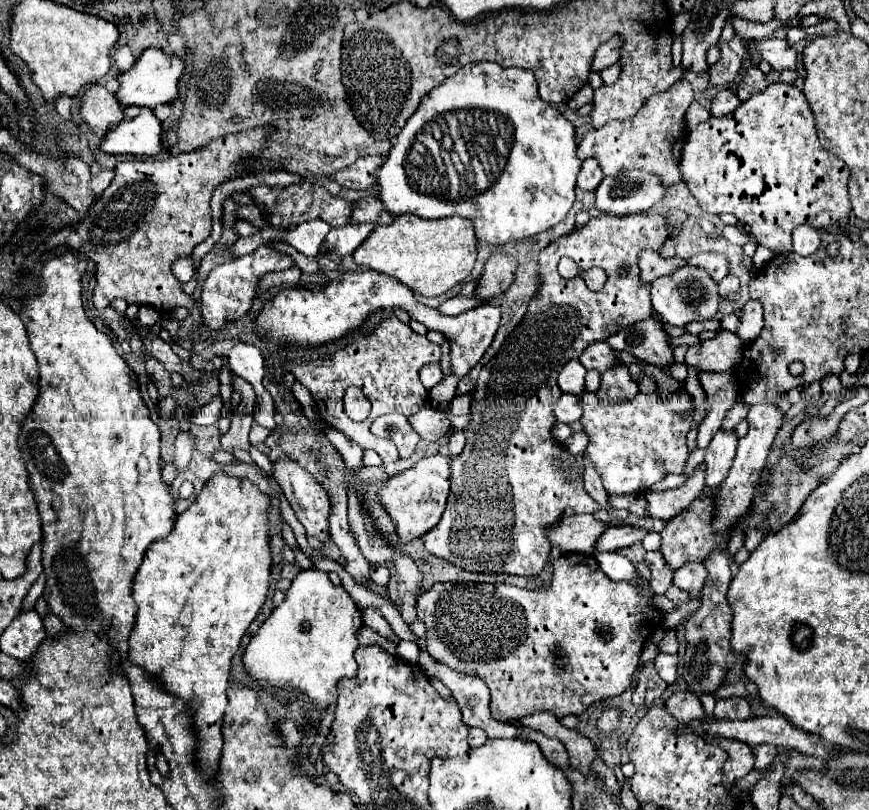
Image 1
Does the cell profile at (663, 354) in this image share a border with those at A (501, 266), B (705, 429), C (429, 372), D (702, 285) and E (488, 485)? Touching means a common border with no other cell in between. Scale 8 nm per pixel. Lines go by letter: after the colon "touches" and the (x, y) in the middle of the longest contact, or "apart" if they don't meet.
A: apart
B: apart
C: apart
D: touches (658, 318)
E: touches (627, 325)

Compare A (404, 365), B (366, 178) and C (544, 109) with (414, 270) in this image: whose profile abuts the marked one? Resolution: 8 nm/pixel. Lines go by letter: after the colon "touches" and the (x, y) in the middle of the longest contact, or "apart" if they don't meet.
A: apart
B: apart
C: touches (443, 217)

